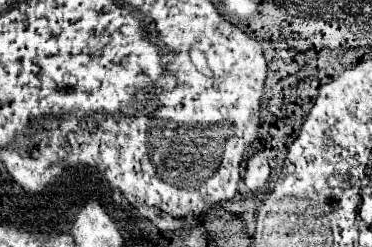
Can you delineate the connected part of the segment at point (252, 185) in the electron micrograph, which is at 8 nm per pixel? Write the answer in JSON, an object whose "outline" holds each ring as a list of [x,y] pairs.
{"outline":[[[254,153],[246,163],[244,183],[248,189],[262,189],[270,177],[270,165],[262,153]]]}

